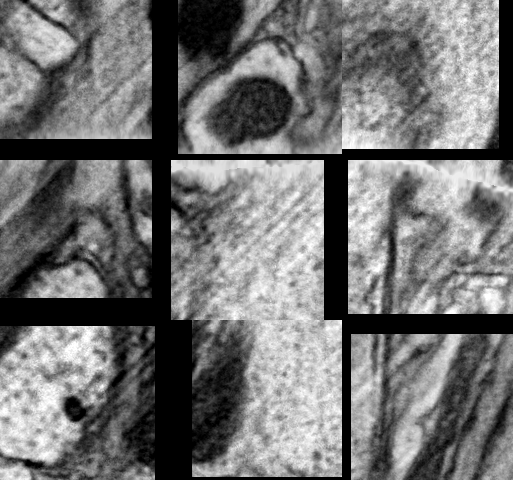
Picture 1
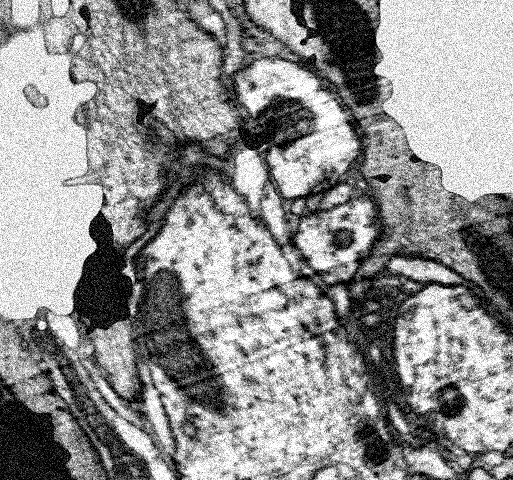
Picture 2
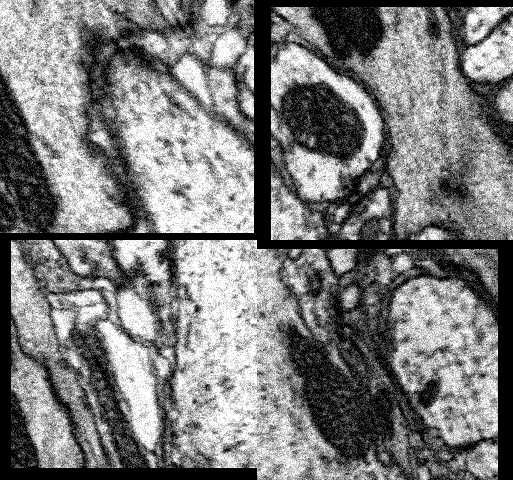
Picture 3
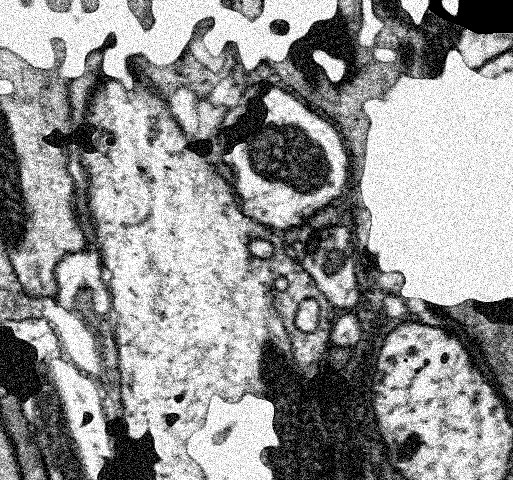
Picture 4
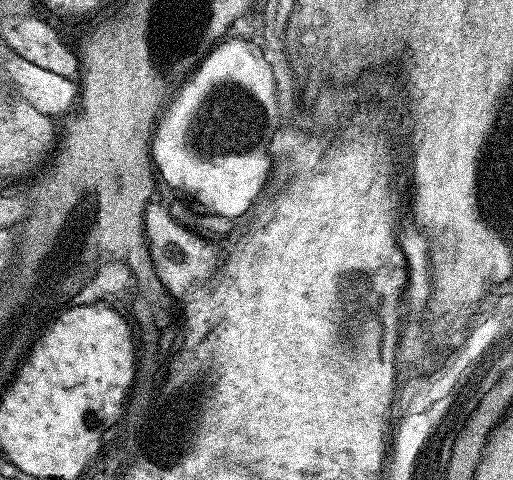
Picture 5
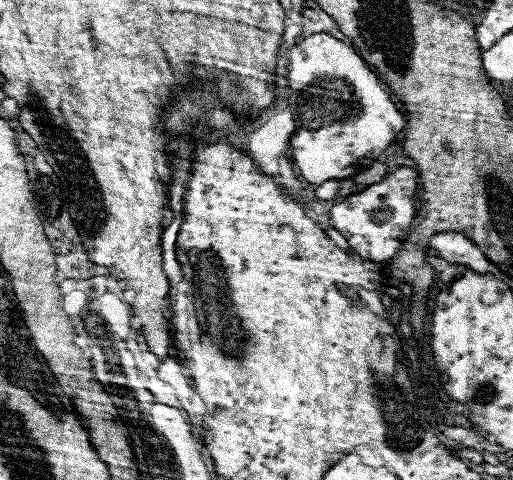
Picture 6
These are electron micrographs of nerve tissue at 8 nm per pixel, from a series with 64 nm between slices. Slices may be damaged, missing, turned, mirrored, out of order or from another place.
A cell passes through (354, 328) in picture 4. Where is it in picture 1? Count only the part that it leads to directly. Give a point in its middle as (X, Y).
(141, 278)

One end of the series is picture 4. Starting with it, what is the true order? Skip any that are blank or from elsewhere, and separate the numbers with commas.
4, 3, 1, 5, 6, 2

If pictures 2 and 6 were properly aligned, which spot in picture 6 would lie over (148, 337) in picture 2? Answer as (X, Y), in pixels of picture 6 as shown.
(195, 315)

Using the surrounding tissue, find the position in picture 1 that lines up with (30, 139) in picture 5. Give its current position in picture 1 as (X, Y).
(26, 97)

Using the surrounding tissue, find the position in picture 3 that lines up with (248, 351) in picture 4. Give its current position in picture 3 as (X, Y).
(266, 321)

